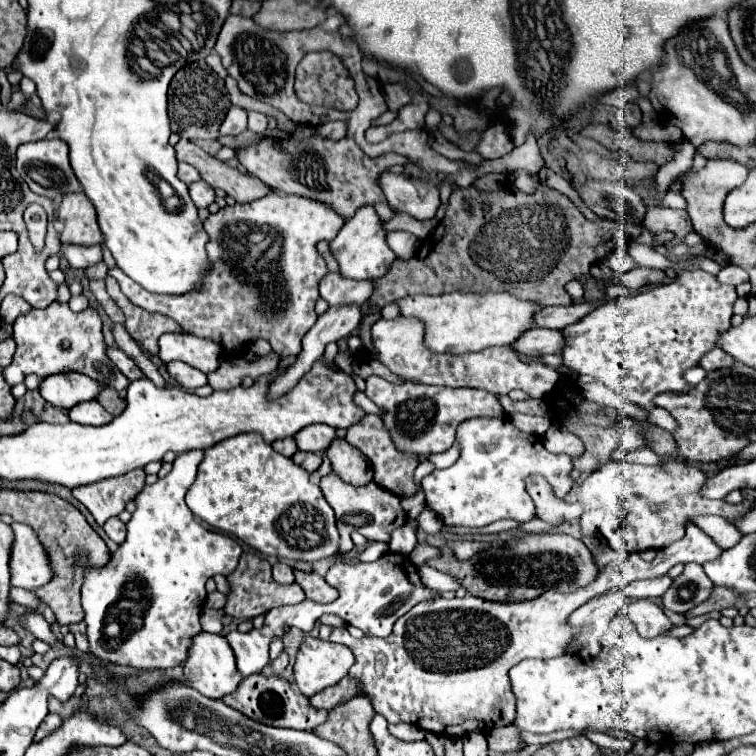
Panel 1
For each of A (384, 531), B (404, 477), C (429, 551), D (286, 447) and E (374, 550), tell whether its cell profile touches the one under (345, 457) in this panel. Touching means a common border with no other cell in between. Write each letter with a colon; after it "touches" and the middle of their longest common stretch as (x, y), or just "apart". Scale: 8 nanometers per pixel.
A: touches (348, 482)
B: touches (364, 455)
C: apart
D: apart
E: apart

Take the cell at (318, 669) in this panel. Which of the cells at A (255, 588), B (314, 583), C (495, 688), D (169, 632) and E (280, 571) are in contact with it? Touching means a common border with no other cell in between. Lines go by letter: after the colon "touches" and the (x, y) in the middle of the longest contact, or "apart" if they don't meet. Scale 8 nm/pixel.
A: apart
B: apart
C: touches (350, 651)
D: apart
E: apart

